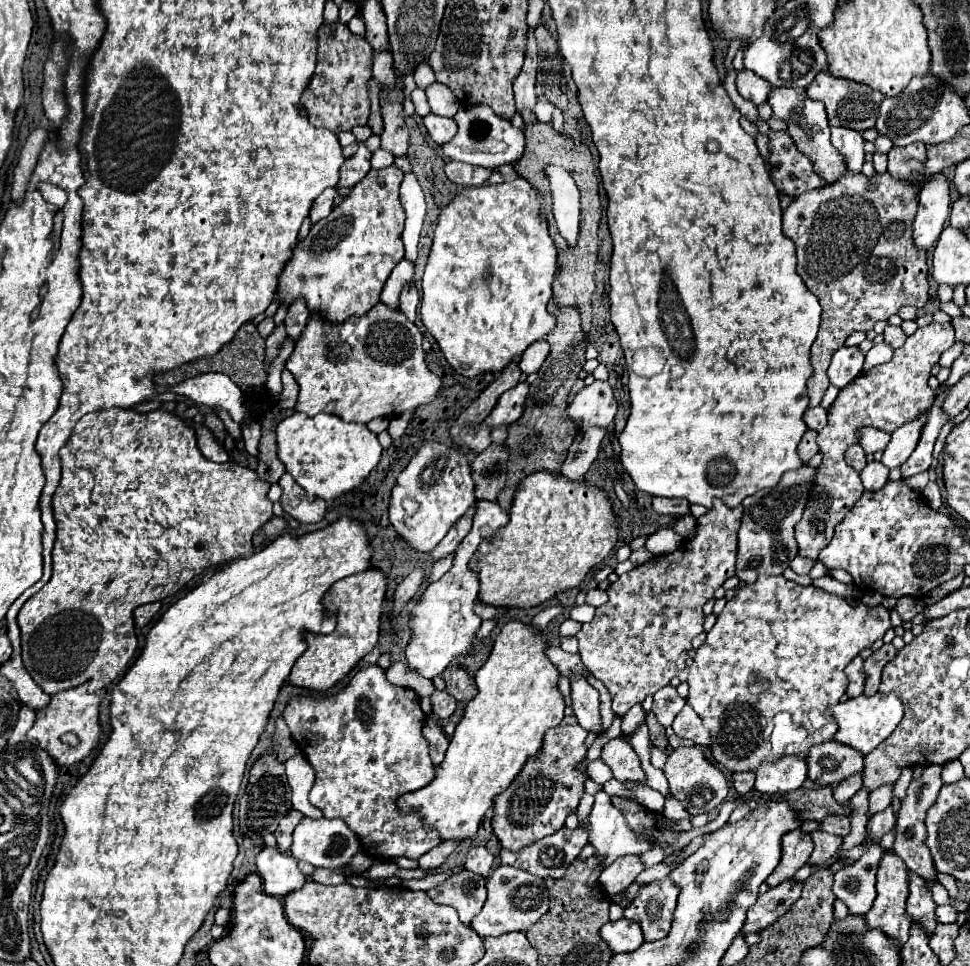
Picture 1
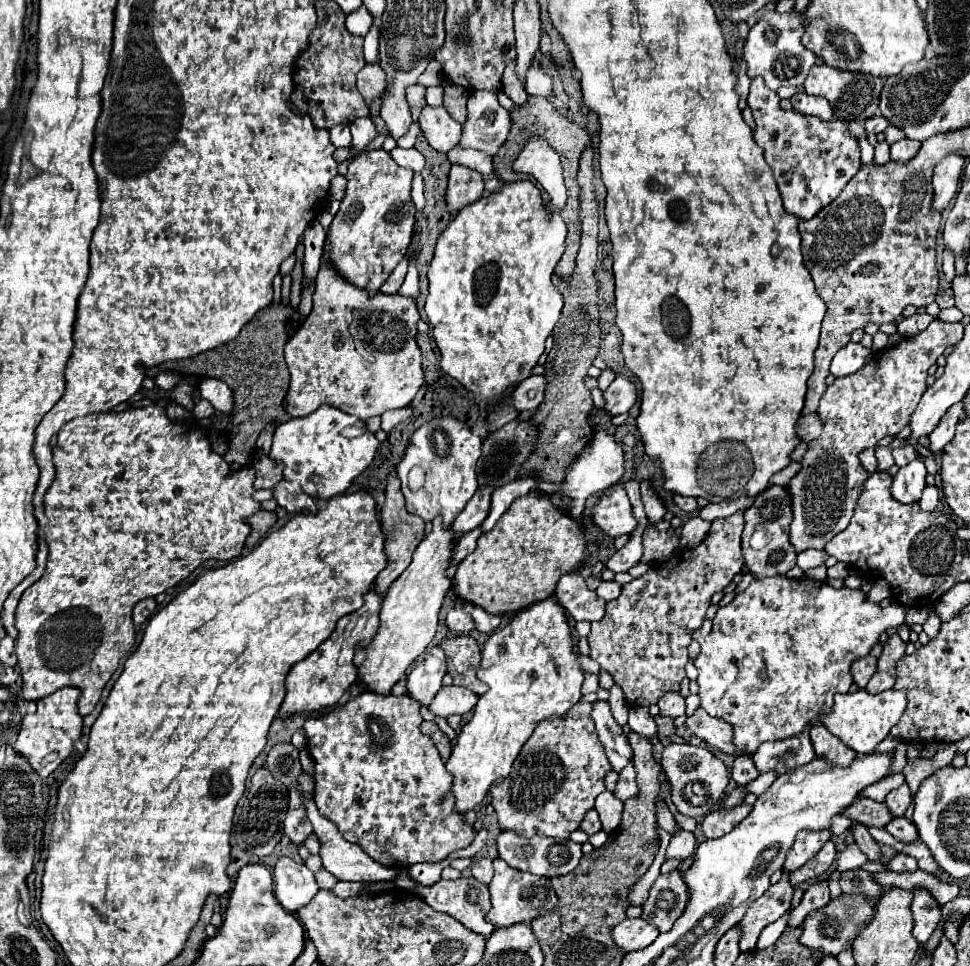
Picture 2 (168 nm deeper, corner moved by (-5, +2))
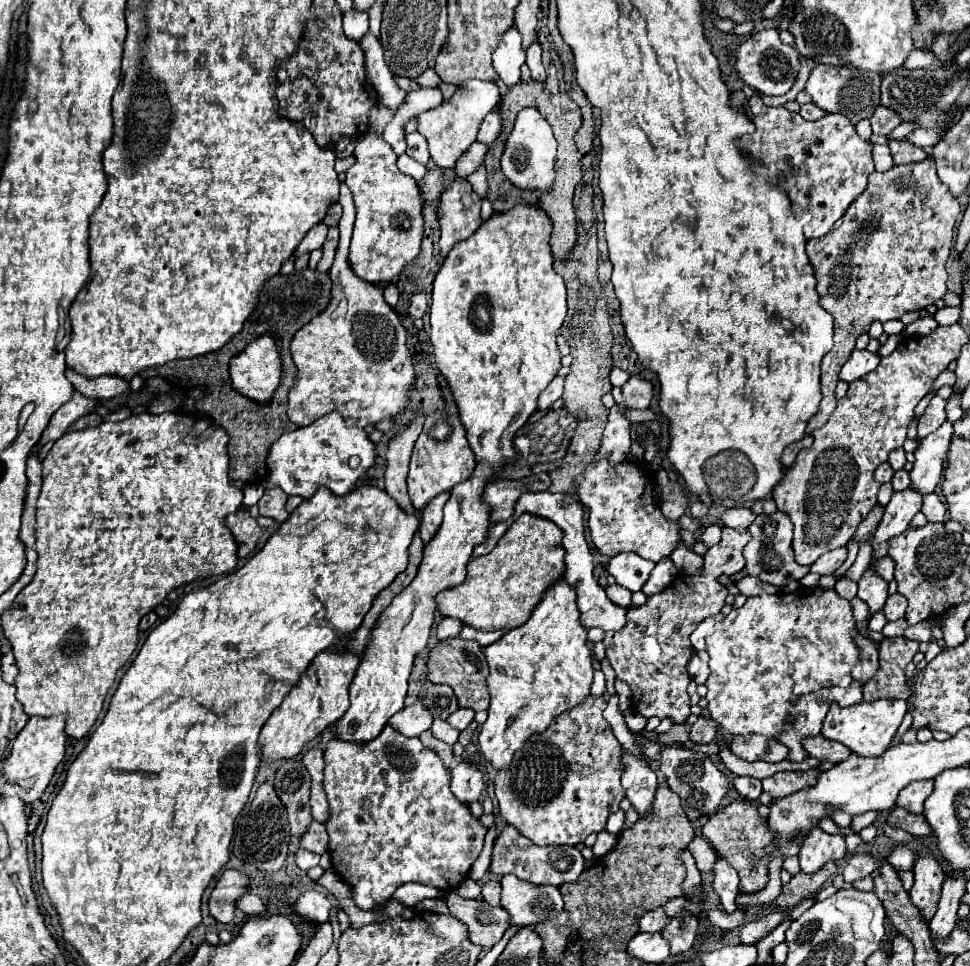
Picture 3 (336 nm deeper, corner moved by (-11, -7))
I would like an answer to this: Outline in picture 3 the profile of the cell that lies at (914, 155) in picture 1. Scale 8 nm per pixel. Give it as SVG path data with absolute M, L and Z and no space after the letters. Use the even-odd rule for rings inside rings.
M890 139L888 141L888 147L890 147L890 153L892 153L892 159L894 163L916 163L916 161L924 161L928 155L924 153L924 149L912 145L908 139Z

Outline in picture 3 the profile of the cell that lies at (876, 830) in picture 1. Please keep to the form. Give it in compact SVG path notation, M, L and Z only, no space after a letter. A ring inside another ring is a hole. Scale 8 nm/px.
M926 779L926 781L912 781L910 785L906 785L900 795L898 795L898 807L904 809L912 809L912 813L922 813L924 809L924 801L926 797L932 793L934 789L934 781Z

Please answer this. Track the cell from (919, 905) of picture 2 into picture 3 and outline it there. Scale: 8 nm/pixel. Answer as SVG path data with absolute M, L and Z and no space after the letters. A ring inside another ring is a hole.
M922 849L918 853L918 859L914 861L914 885L910 889L910 899L922 911L926 921L930 921L936 913L936 901L940 899L942 881L942 865L928 849Z

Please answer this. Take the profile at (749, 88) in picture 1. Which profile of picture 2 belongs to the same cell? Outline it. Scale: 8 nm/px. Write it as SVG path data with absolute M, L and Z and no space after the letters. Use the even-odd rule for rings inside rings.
M762 76L752 78L748 106L756 120L754 138L760 148L764 148L764 156L768 166L774 172L778 190L784 200L784 208L800 218L812 218L826 204L830 204L840 188L858 172L860 148L858 142L846 132L846 124L842 120L830 120L822 124L814 116L802 116L794 110L782 110L780 98L774 90L766 88Z

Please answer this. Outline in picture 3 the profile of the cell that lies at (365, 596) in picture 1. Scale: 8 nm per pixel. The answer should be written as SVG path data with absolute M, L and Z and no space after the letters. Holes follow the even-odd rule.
M336 647L326 649L326 653L320 653L312 661L300 683L286 695L282 705L276 709L276 713L270 715L260 731L258 743L262 763L296 757L314 737L318 737L326 727L336 723L346 713L346 709L350 707L348 685L354 679L358 663L360 659L348 649L338 651Z

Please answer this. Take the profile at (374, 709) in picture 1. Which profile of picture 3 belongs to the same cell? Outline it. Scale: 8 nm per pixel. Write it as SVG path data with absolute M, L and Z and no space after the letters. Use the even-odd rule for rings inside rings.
M384 729L376 739L368 741L368 743L344 743L340 739L332 739L328 741L328 747L324 751L324 761L326 761L326 767L324 767L324 791L328 795L328 803L330 803L330 819L326 823L326 829L328 829L328 835L330 835L330 843L328 843L328 853L332 857L332 869L352 887L352 899L354 899L354 905L362 911L370 911L372 907L380 905L380 903L386 903L394 891L404 885L404 883L410 883L410 881L416 881L416 883L422 883L422 885L430 885L430 887L436 887L444 893L450 893L454 891L454 887L458 887L466 877L468 877L468 871L472 867L472 863L478 859L478 855L482 853L482 847L484 847L484 837L486 837L486 827L480 823L480 819L476 819L470 809L466 805L462 805L454 793L450 791L450 781L452 781L452 775L450 775L450 769L444 767L442 759L428 747L424 747L420 743L420 739L416 737L400 737L394 729Z

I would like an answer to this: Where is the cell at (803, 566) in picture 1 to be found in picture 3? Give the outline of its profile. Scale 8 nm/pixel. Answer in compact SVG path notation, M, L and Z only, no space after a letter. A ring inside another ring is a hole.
M840 547L840 549L824 553L814 565L810 565L810 571L818 573L818 575L830 575L830 573L836 573L836 569L844 561L846 561L846 547Z

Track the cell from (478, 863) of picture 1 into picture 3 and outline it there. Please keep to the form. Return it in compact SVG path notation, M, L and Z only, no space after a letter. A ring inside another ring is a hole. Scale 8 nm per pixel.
M488 881L488 883L484 883L484 887L482 887L482 897L484 897L484 901L488 903L488 905L492 905L492 907L500 907L500 881Z

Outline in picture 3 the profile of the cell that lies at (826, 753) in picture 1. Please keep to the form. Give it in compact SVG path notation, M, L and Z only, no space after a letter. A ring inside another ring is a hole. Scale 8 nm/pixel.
M822 735L816 737L806 737L804 739L804 749L810 757L816 757L818 761L832 761L832 763L840 763L846 761L850 757L850 751L836 741L830 741Z

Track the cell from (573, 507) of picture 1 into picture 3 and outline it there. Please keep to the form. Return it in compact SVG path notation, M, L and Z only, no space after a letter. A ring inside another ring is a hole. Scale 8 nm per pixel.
M524 513L502 535L498 545L482 557L474 557L468 563L468 575L464 583L444 589L436 597L442 617L454 617L464 625L494 631L514 629L524 625L534 607L540 603L542 593L564 575L564 547L560 529L542 517Z

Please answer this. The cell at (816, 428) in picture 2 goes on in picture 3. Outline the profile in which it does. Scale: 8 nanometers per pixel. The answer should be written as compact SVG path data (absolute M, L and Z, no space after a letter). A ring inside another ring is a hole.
M806 435L802 441L796 441L796 443L788 445L788 447L784 449L782 457L780 457L782 467L784 467L784 469L788 469L788 467L794 463L794 459L796 459L798 451L800 451L800 449L806 449L806 447L810 447L810 445L812 445L812 437L810 437L810 435Z

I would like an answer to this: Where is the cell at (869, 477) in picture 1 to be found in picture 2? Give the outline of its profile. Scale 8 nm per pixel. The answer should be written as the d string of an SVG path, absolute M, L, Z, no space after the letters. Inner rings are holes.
M884 446L884 448L878 448L878 450L876 450L876 460L878 460L878 472L884 472L884 470L888 470L888 468L894 464L892 450L890 450L888 446Z

